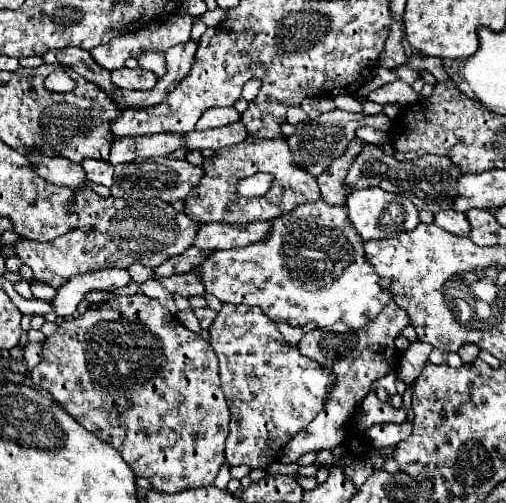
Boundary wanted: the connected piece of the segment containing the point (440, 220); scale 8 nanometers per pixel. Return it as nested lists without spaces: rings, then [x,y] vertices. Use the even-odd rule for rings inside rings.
[[[455,210],[437,212],[435,224],[447,232],[457,234],[457,236],[469,236],[471,234],[471,224],[467,222],[467,216],[463,212],[455,212]]]

